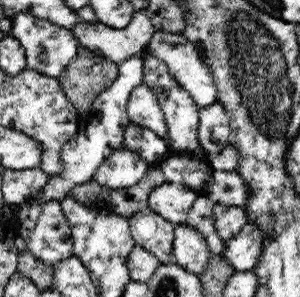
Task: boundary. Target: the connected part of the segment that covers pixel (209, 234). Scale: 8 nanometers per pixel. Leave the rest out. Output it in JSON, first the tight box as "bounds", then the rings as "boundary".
{"bounds":[187,195,224,254],"boundary":[[[200,195],[188,211],[187,226],[194,227],[210,247],[213,254],[221,254],[224,250],[224,240],[218,235],[214,224],[213,205],[207,196]]]}

